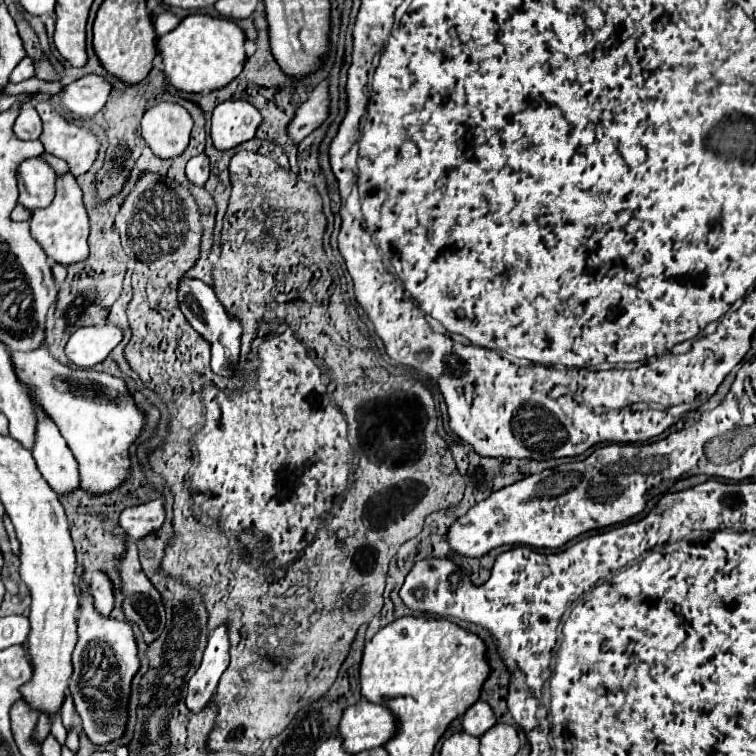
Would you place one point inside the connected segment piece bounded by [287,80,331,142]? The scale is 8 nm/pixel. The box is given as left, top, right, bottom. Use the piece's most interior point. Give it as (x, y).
(314, 112)

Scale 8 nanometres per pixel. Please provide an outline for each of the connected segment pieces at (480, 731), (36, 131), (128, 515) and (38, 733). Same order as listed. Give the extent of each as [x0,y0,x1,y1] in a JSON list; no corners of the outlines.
[[463,700,497,736],[13,102,41,140],[119,498,165,540],[33,714,51,744]]

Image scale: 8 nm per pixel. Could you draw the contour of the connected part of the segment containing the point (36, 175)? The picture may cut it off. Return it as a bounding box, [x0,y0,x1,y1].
[19,158,55,210]

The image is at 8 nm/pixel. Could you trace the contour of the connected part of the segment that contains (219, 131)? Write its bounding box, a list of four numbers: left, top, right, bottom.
[211,100,261,150]

